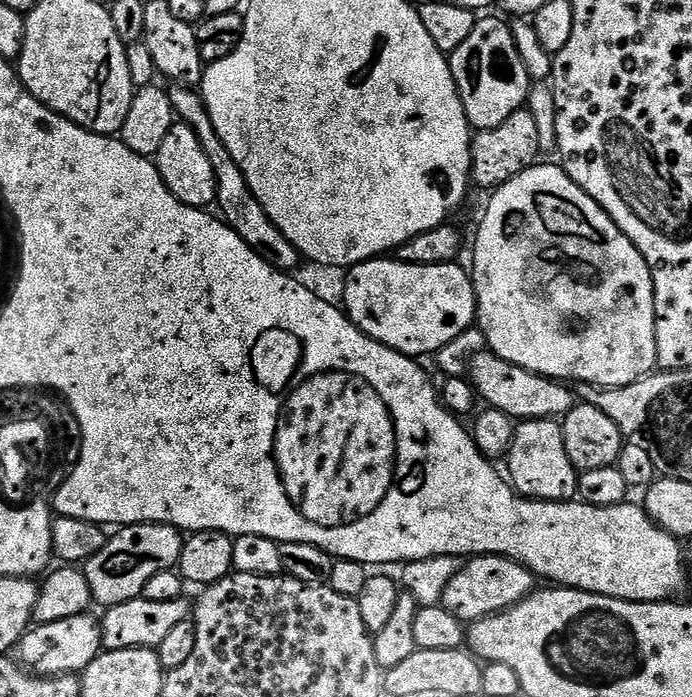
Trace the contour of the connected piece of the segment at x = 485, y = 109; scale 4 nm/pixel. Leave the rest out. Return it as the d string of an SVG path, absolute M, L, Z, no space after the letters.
M496 16L477 19L470 38L466 38L466 42L462 42L462 46L451 53L450 60L456 73L456 85L460 87L460 95L464 98L468 123L473 129L502 126L510 114L527 105L534 79L519 53L511 23L503 24Z

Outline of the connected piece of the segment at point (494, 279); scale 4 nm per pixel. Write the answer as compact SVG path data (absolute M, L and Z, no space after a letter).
M537 162L533 168L527 168L522 174L518 174L518 178L510 178L510 182L500 185L499 188L491 193L492 201L489 202L488 209L484 212L484 221L480 224L480 233L476 236L476 272L474 268L474 279L478 291L478 324L486 333L487 347L508 362L514 362L526 370L538 373L540 376L551 376L552 379L561 382L580 380L579 382L583 385L594 384L601 388L617 388L618 386L633 384L636 380L644 379L658 364L656 359L656 287L652 281L652 270L648 266L648 259L646 259L644 253L640 251L637 241L635 239L631 240L631 238L624 233L625 229L616 223L615 218L609 214L581 184L574 182L574 178L569 174L567 167L560 165L559 168L556 164L544 163L545 162Z

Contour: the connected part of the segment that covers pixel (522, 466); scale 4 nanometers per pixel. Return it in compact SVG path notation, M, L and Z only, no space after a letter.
M556 418L517 423L514 442L506 457L513 488L534 500L571 500L578 492L578 469L566 446L564 429Z

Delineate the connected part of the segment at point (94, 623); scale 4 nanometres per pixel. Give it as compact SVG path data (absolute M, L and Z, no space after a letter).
M92 614L75 616L74 618L62 618L62 622L54 622L53 624L36 624L29 627L28 631L20 638L18 645L19 659L31 671L41 676L62 676L65 674L80 674L85 668L90 666L90 662L94 662L94 658L100 655L102 651L102 624L99 619L96 620Z

